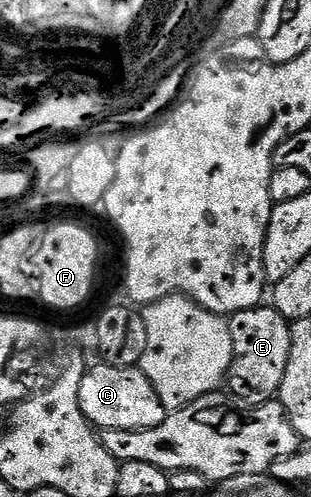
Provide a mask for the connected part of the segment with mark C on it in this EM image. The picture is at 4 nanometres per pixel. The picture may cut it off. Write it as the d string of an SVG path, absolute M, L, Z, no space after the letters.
M98 366L84 374L79 394L79 404L92 427L103 431L144 431L161 425L161 421L167 419L169 412L161 405L161 397L157 397L149 377L145 377L138 367Z

